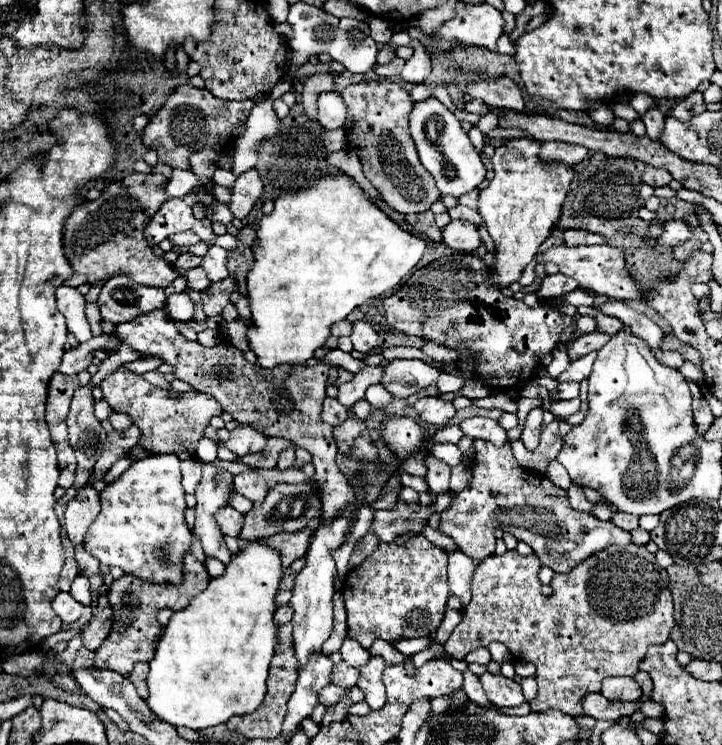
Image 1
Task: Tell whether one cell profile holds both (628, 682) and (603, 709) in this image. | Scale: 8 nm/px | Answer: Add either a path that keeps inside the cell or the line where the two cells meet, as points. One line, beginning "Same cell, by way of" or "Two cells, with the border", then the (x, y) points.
Two cells, with the border (600, 692), (608, 701), (624, 703), (640, 701)

